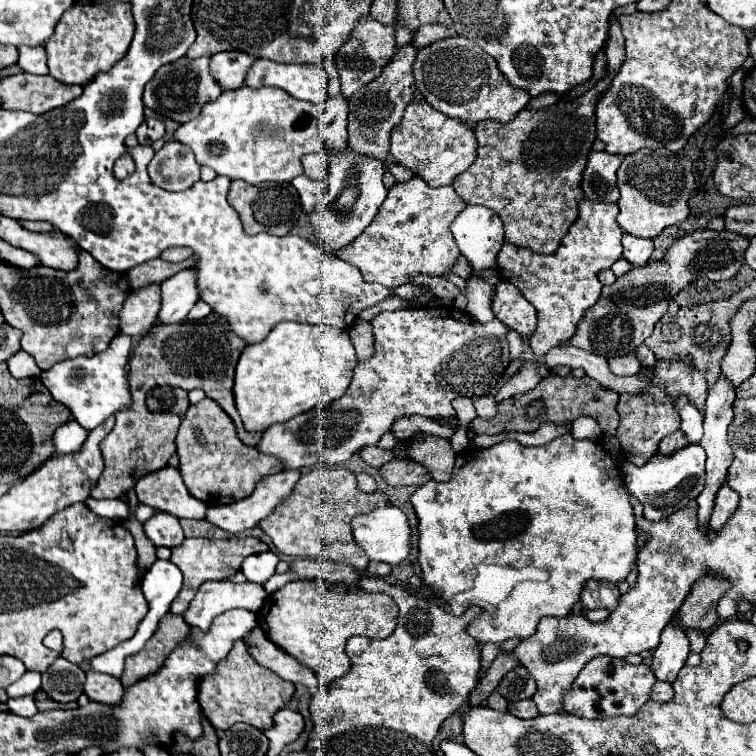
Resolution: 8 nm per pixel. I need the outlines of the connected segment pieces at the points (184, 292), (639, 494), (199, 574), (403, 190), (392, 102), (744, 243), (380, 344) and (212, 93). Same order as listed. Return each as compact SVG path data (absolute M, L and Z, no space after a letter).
M184 269L162 283L162 309L160 323L178 323L198 301L198 285L194 269Z
M692 443L676 453L662 455L654 453L646 465L636 467L628 461L620 467L622 479L626 489L630 489L630 495L634 495L644 505L644 517L648 521L660 521L678 509L684 509L688 501L696 499L704 487L704 461L706 455L698 443Z
M246 537L246 539L184 539L184 543L176 549L172 549L172 557L170 561L182 571L184 575L184 587L180 589L178 597L172 601L172 607L170 607L170 613L174 615L182 615L190 601L194 599L194 593L198 591L198 587L204 583L204 581L226 581L230 577L234 577L238 571L240 571L240 565L242 561L248 557L248 555L256 555L256 553L264 553L268 551L268 545L262 543L260 539L254 539L254 537Z
M412 177L406 183L396 183L388 191L378 217L336 255L356 265L366 281L376 281L384 287L404 285L418 273L446 275L446 271L450 271L460 257L450 223L464 207L466 203L458 197L452 185L434 189L426 185L422 177Z
M408 43L406 47L398 49L392 61L382 69L382 75L368 85L364 85L358 93L354 93L350 103L350 117L348 117L348 145L350 149L370 155L370 157L388 157L390 149L390 131L400 123L400 117L404 113L404 107L412 101L416 85L414 85L414 73L412 65L416 59L418 49L414 43Z
M694 231L674 241L660 261L648 263L644 267L634 267L612 285L602 289L602 295L594 307L590 307L578 323L578 329L570 341L562 345L574 345L592 351L604 359L634 353L642 345L656 321L668 311L666 299L672 299L678 291L692 285L696 279L706 277L710 281L732 279L744 263L744 251L748 249L748 239L734 235L730 231Z
M434 307L434 309L400 309L400 311L382 311L372 321L374 331L374 355L366 361L360 361L354 369L354 379L348 391L322 409L306 411L294 417L288 423L272 425L264 431L258 449L262 453L274 455L284 461L286 469L302 469L312 467L316 461L324 461L328 465L340 465L348 461L362 447L376 445L384 433L392 429L392 423L400 417L408 415L424 415L430 419L446 419L454 417L452 401L458 395L464 397L482 397L486 395L504 375L512 357L508 351L506 333L508 327L500 319L492 319L488 323L474 321L468 313L458 311L456 307Z
M186 55L180 57L178 61L160 67L152 81L146 83L144 91L144 105L160 113L162 117L168 117L178 123L186 123L194 119L202 107L210 101L214 101L222 93L222 87L210 77L210 57L198 57L190 61Z

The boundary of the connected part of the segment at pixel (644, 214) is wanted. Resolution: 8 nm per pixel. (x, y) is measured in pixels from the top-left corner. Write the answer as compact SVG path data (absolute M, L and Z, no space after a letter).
M666 147L640 149L624 157L618 169L618 189L618 225L630 235L654 239L662 233L662 229L676 225L688 217L688 199L696 189L692 177L692 161L684 155L668 151Z

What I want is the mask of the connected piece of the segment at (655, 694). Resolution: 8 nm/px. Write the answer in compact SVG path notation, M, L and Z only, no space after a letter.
M658 681L652 689L652 699L658 701L658 703L666 703L674 697L674 689L672 689L672 683L662 683Z

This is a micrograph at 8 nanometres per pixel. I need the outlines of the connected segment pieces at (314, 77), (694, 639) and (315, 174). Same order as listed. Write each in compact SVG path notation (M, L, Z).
M258 59L246 75L246 85L280 87L286 93L290 93L294 99L302 99L318 105L326 101L324 89L328 89L328 77L322 67Z
M690 629L686 635L690 639L690 649L694 653L700 653L704 649L704 645L706 645L706 635L702 631L698 631L698 629Z
M326 153L306 155L306 157L302 157L302 167L304 167L304 175L308 175L310 179L326 181L326 177L328 177L328 155Z

